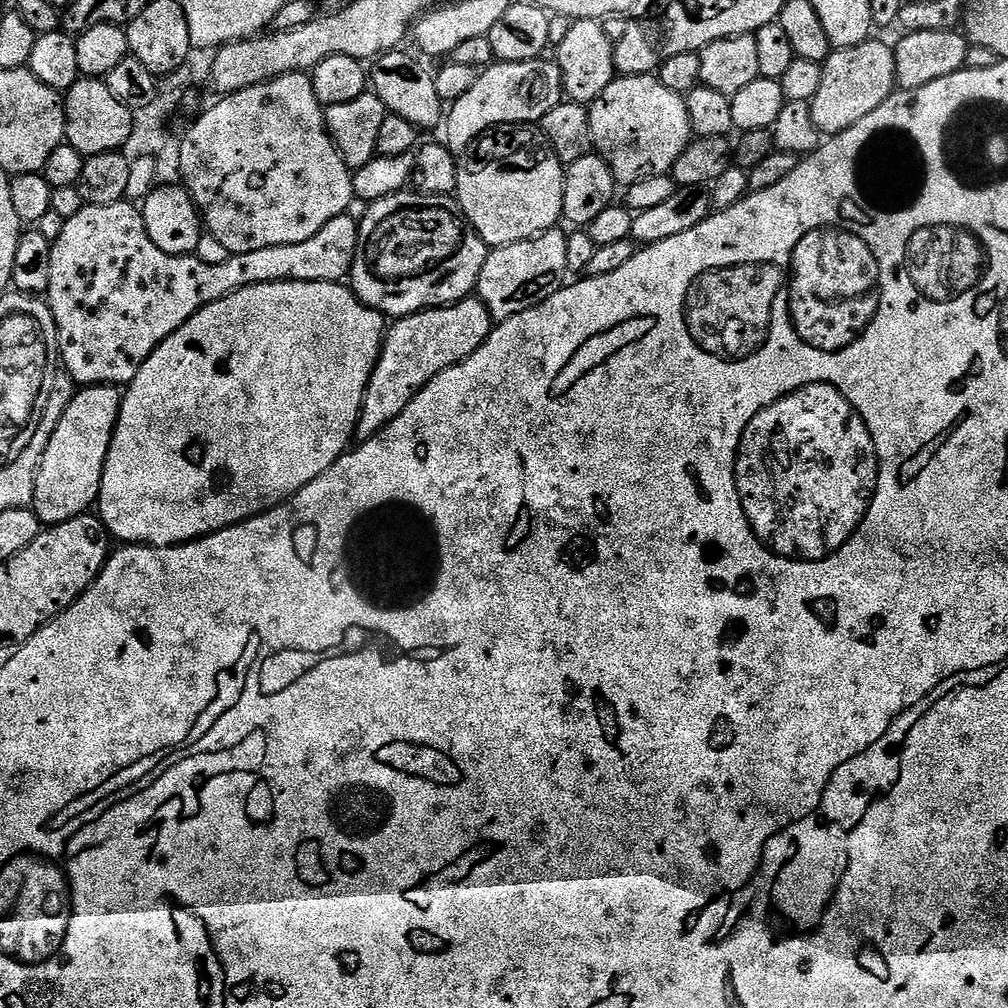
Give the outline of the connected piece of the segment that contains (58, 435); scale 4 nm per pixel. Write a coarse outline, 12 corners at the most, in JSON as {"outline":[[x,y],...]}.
{"outline":[[81,387],[36,471],[41,525],[99,501],[122,392]]}

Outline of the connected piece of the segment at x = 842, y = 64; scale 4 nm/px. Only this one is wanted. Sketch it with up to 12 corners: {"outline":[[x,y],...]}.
{"outline":[[837,48],[811,100],[828,138],[897,91],[895,51]]}

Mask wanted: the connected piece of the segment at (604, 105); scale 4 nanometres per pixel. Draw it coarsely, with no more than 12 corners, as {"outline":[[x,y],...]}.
{"outline":[[620,76],[588,108],[617,185],[667,176],[694,138],[687,99]]}

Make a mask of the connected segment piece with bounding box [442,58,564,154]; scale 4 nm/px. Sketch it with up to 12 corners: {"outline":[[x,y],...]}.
{"outline":[[551,59],[493,63],[451,101],[442,143],[535,125],[561,104]]}

